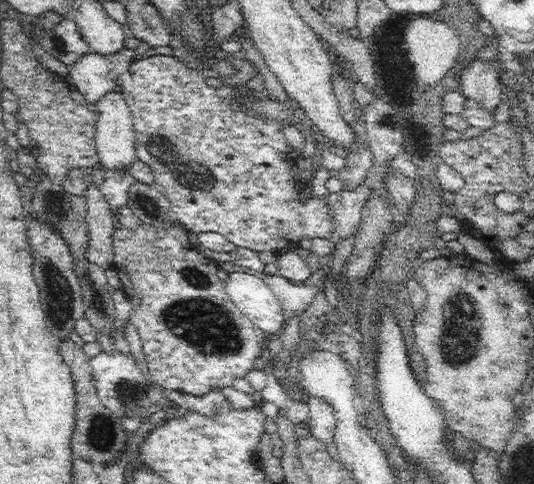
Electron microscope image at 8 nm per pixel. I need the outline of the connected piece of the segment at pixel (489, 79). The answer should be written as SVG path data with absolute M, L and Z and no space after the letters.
M475 56L461 72L457 89L464 96L477 99L485 108L493 110L501 95L500 72L491 60Z

